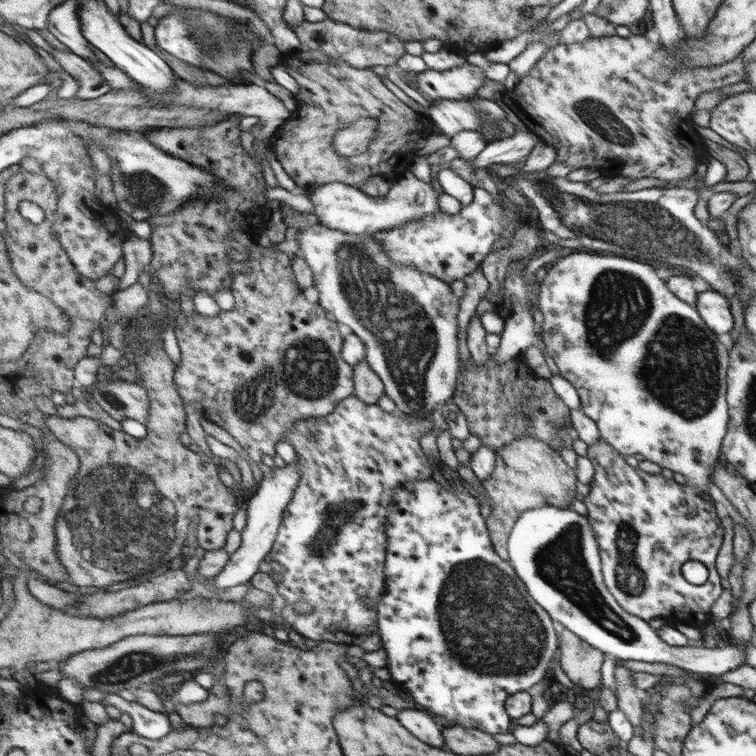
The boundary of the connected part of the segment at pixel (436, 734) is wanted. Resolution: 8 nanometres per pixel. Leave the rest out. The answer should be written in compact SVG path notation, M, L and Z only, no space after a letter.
M402 710L396 718L416 738L428 743L428 746L446 748L446 737L442 733L442 727L431 718L428 713L419 710Z

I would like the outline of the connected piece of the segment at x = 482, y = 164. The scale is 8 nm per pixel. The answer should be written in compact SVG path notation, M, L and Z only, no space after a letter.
M524 130L515 131L511 138L502 141L487 143L485 150L469 163L476 168L487 169L491 164L508 165L514 164L515 170L520 170L525 166L527 159L534 146L540 142L540 135L537 132Z

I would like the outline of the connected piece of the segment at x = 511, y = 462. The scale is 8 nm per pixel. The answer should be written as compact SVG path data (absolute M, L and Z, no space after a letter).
M534 436L517 437L507 445L503 445L497 451L496 462L492 474L481 481L482 486L494 501L491 508L491 514L488 516L487 525L491 529L492 542L495 543L495 549L498 551L500 558L510 560L510 552L508 551L508 540L512 529L515 528L516 521L519 517L528 512L543 506L561 506L569 507L576 500L576 472L567 461L562 457L560 451L552 446L548 446L548 442L543 439L534 438Z

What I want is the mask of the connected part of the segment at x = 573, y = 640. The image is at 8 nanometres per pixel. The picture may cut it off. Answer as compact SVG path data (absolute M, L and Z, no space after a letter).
M565 629L560 642L559 663L570 680L585 690L597 691L602 684L602 662L605 654Z

